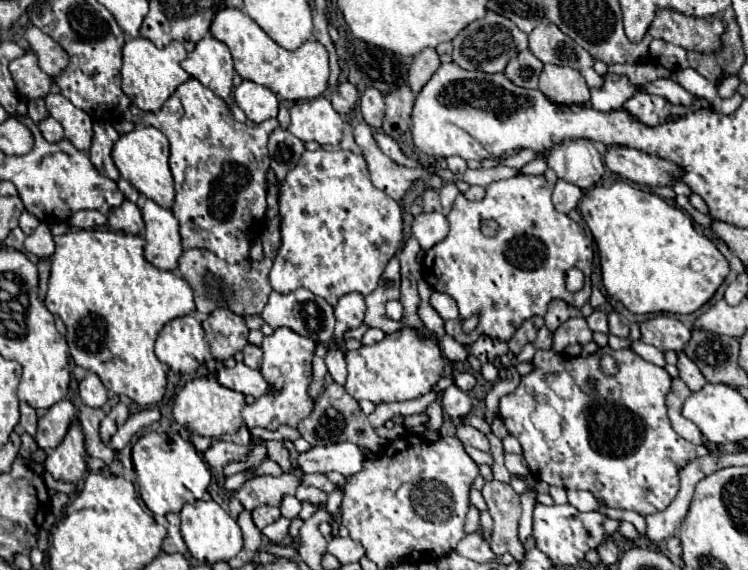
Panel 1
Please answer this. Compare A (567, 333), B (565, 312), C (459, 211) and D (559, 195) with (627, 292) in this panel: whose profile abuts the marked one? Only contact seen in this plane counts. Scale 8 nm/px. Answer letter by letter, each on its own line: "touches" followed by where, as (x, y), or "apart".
A: apart
B: apart
C: touches (592, 239)
D: touches (580, 199)

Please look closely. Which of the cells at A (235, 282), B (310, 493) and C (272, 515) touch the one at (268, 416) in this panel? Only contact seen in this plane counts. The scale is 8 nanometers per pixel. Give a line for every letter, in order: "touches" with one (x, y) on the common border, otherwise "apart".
A: apart
B: apart
C: apart

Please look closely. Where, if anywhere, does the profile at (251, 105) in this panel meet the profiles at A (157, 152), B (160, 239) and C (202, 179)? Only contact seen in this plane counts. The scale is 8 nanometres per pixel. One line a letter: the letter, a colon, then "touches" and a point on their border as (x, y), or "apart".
A: apart
B: apart
C: touches (262, 121)

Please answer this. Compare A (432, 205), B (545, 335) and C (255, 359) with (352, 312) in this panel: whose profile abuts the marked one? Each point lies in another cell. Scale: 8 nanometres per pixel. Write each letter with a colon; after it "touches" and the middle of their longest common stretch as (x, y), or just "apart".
A: apart
B: apart
C: apart

